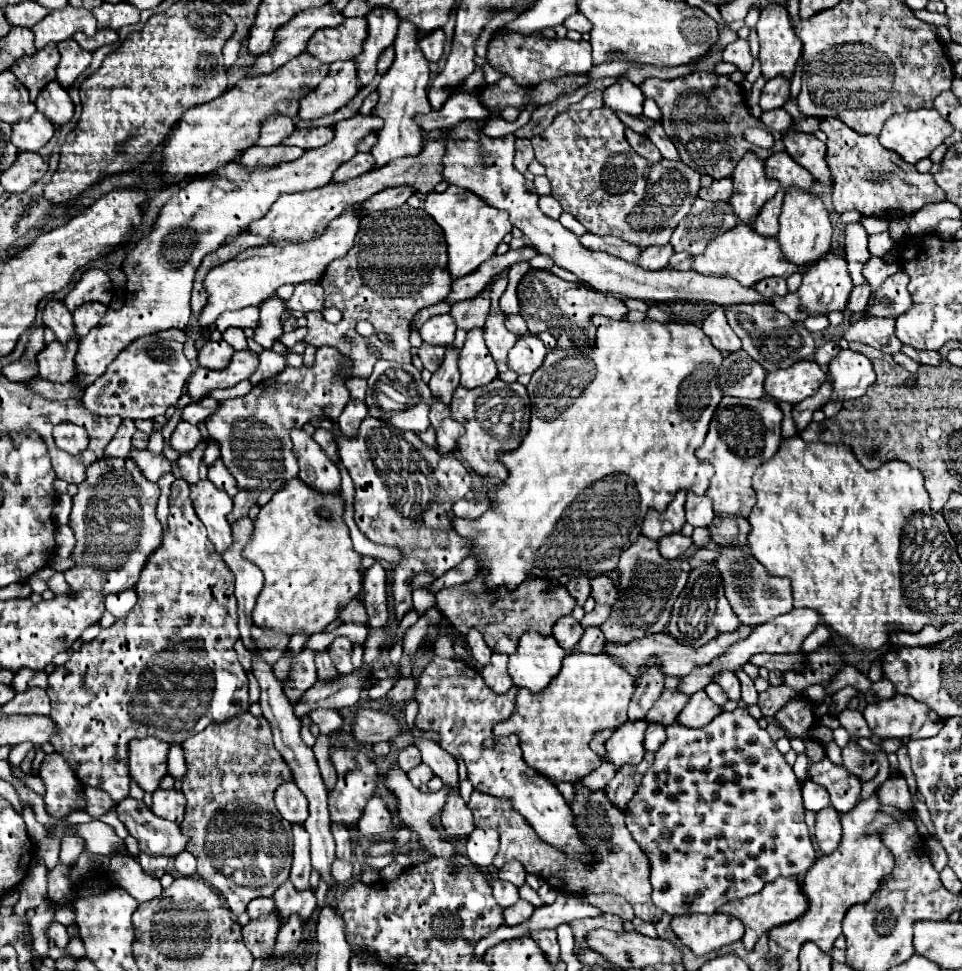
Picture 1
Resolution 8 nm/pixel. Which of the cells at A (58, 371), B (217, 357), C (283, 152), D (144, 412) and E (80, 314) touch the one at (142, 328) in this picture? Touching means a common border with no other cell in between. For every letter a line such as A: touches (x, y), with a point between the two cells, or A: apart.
A: touches (75, 359)
B: apart
C: touches (269, 166)
D: touches (116, 356)
E: touches (95, 325)

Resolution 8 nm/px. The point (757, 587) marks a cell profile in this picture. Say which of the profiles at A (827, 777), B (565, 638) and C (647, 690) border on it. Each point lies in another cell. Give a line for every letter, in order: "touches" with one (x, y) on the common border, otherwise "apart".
A: apart
B: apart
C: apart

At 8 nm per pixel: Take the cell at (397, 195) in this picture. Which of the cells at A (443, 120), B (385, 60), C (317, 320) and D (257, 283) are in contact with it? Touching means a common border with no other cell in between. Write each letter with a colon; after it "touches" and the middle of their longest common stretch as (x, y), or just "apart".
A: apart
B: apart
C: touches (384, 209)
D: touches (358, 210)

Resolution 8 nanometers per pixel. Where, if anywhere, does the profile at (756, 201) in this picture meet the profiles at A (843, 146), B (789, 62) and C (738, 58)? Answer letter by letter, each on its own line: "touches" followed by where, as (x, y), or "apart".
A: apart
B: apart
C: apart

